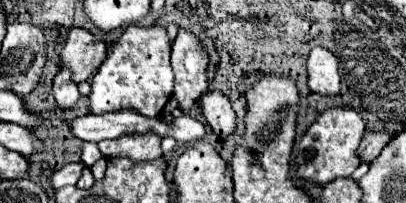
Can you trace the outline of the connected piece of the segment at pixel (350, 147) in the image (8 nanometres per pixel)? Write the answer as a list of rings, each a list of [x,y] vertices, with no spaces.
[[[330,107],[326,109],[306,131],[298,149],[296,149],[296,163],[298,163],[298,177],[310,183],[326,185],[336,177],[350,177],[356,167],[360,165],[360,157],[356,153],[362,135],[366,133],[366,123],[352,107]]]

